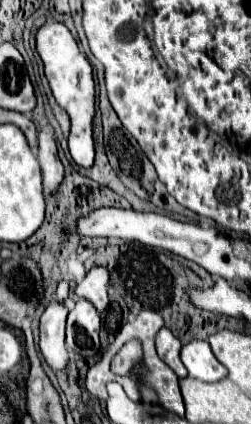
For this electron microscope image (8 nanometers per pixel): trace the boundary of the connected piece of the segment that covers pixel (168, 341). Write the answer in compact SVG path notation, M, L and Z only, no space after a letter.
M163 327L157 337L155 337L155 347L157 347L157 353L163 361L167 361L167 365L177 373L177 377L187 377L187 369L185 365L181 363L179 359L179 351L181 351L181 343L179 339L167 329Z

